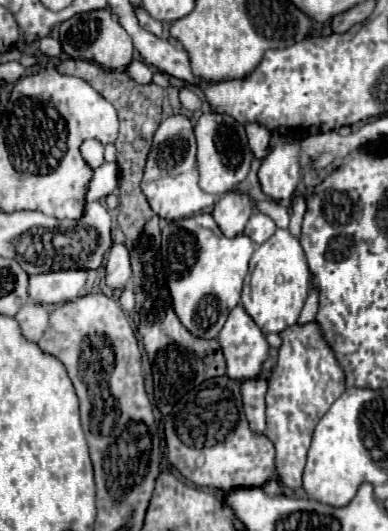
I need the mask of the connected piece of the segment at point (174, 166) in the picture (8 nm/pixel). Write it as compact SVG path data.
M182 114L168 116L158 126L150 154L148 154L148 162L144 168L142 192L144 192L150 208L160 218L166 218L166 220L176 220L176 218L198 214L200 210L204 210L216 202L216 196L206 194L198 186L194 128L186 116L182 116Z

